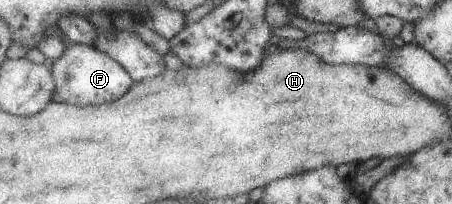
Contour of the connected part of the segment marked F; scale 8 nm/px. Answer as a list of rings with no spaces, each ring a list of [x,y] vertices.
[[[66,40],[64,54],[54,61],[56,92],[53,101],[79,106],[105,104],[125,96],[135,84],[133,77],[114,58],[97,47],[78,45]]]

